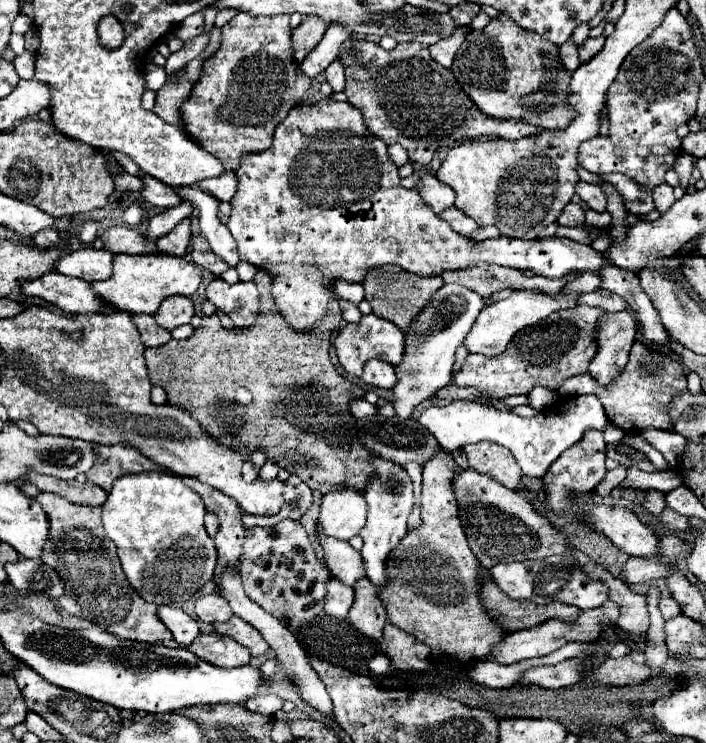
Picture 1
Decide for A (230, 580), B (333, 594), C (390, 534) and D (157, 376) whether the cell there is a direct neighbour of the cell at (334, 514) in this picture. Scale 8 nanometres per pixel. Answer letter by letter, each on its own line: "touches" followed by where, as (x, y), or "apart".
A: apart
B: apart
C: touches (366, 512)
D: touches (343, 488)

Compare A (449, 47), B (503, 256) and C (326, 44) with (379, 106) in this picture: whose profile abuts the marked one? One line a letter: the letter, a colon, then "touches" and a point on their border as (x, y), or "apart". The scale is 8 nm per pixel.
A: touches (435, 61)
B: touches (366, 124)
C: touches (340, 46)

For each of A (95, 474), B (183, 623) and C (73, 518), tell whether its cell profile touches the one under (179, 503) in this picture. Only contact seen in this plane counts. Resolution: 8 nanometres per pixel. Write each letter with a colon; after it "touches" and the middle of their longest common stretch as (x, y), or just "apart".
A: touches (138, 474)
B: touches (168, 605)
C: touches (120, 562)

